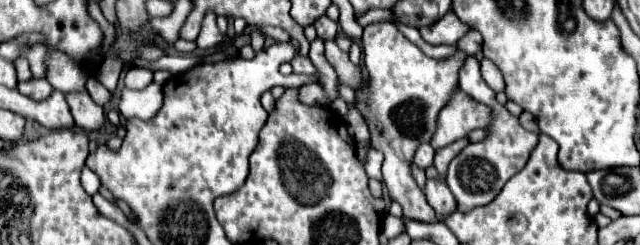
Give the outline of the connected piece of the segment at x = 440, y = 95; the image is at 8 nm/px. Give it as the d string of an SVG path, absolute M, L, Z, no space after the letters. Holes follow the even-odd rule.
M378 21L364 27L362 35L364 63L368 71L366 97L368 101L356 101L358 111L374 125L372 145L384 153L382 177L390 199L398 201L404 209L404 219L420 223L438 223L434 209L430 209L424 191L410 175L410 161L420 141L430 141L436 115L446 105L452 89L458 85L458 69L466 59L466 53L454 53L446 61L426 57L416 45L412 45L392 21ZM382 125L382 129L378 129Z

